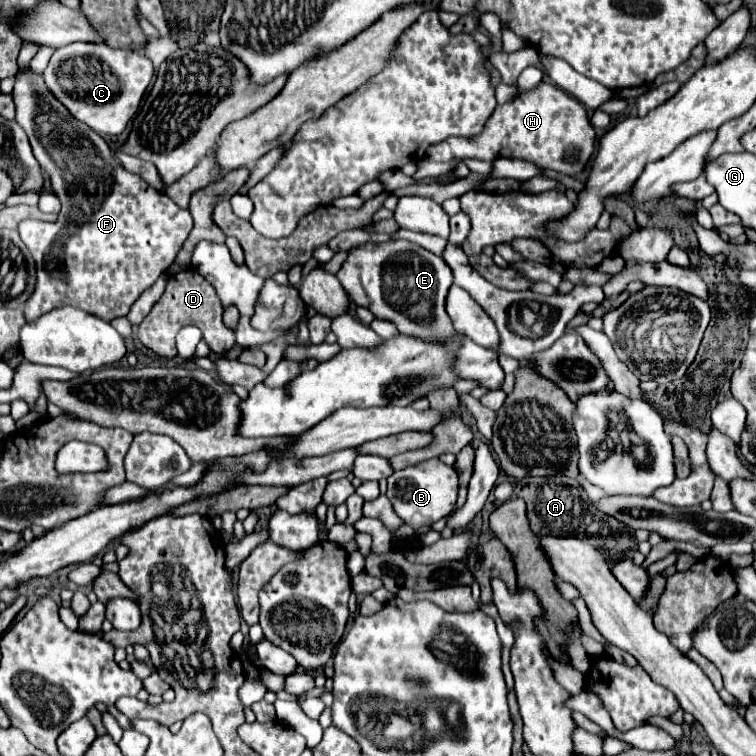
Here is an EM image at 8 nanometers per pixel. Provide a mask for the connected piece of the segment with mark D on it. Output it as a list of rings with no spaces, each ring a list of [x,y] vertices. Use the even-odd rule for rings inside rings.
[[[193,269],[179,271],[167,281],[163,297],[157,301],[157,305],[151,309],[151,313],[139,325],[137,339],[143,347],[151,349],[157,355],[175,357],[177,355],[175,335],[185,325],[195,325],[201,329],[203,339],[205,339],[207,347],[211,349],[211,353],[225,355],[235,347],[235,333],[229,327],[225,327],[225,323],[223,323],[223,307],[221,307],[221,301],[217,297],[213,285]]]

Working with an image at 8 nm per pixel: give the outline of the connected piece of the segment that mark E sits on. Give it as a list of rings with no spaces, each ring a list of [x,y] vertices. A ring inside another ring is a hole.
[[[403,239],[367,243],[349,249],[349,257],[339,269],[337,279],[355,305],[367,307],[377,319],[395,323],[401,335],[425,339],[427,343],[453,343],[453,339],[457,343],[457,331],[445,311],[445,297],[453,283],[453,273],[443,257]],[[383,261],[385,265],[381,265]]]

